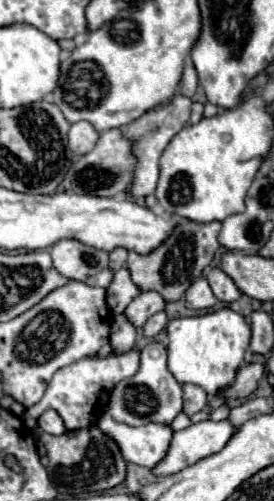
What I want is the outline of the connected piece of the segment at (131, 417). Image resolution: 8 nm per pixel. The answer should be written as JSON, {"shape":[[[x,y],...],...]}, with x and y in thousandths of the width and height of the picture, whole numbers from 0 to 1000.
{"shape":[[[547,683],[511,703],[511,735],[489,750],[453,754],[416,770],[394,798],[394,826],[423,842],[453,842],[467,850],[526,850],[547,842],[620,846],[642,826],[664,818],[664,770],[606,735],[606,695],[577,683]]]}

